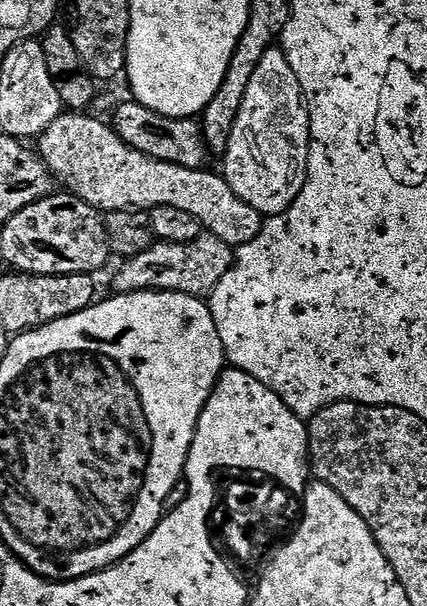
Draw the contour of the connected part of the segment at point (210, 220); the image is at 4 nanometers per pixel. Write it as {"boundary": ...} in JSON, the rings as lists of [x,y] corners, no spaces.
{"boundary":[[[64,111],[59,117],[39,134],[40,149],[38,156],[57,182],[60,181],[65,190],[84,201],[97,211],[149,211],[158,207],[177,208],[192,217],[197,226],[205,225],[207,232],[213,237],[222,239],[229,247],[239,247],[253,236],[252,217],[254,211],[242,199],[238,199],[230,191],[223,176],[219,172],[207,173],[204,167],[187,169],[174,163],[166,163],[162,159],[154,159],[150,155],[142,155],[142,151],[134,151],[126,142],[117,136],[109,124],[96,117],[87,117],[84,111]]]}

